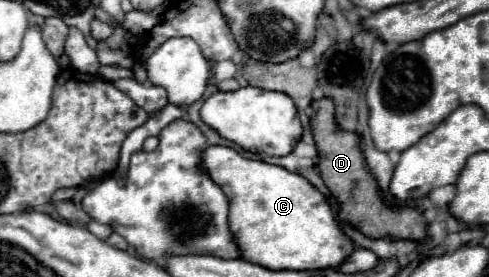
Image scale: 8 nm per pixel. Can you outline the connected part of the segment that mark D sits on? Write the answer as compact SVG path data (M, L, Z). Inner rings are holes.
M323 97L313 103L317 109L311 117L311 127L315 135L315 143L327 143L325 149L319 153L319 169L321 175L331 189L331 193L341 203L339 217L363 231L367 237L391 237L391 239L413 239L423 241L427 235L427 223L423 219L423 213L419 213L413 207L387 207L381 199L377 179L369 173L369 167L361 153L361 137L357 133L349 133L337 127L335 123L335 109L333 101L329 97Z

